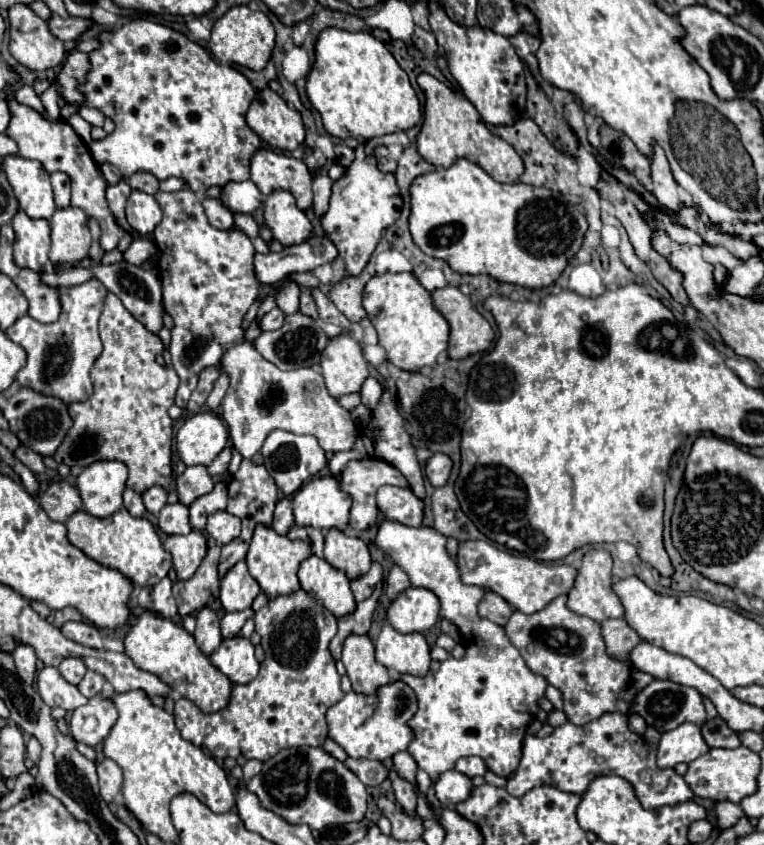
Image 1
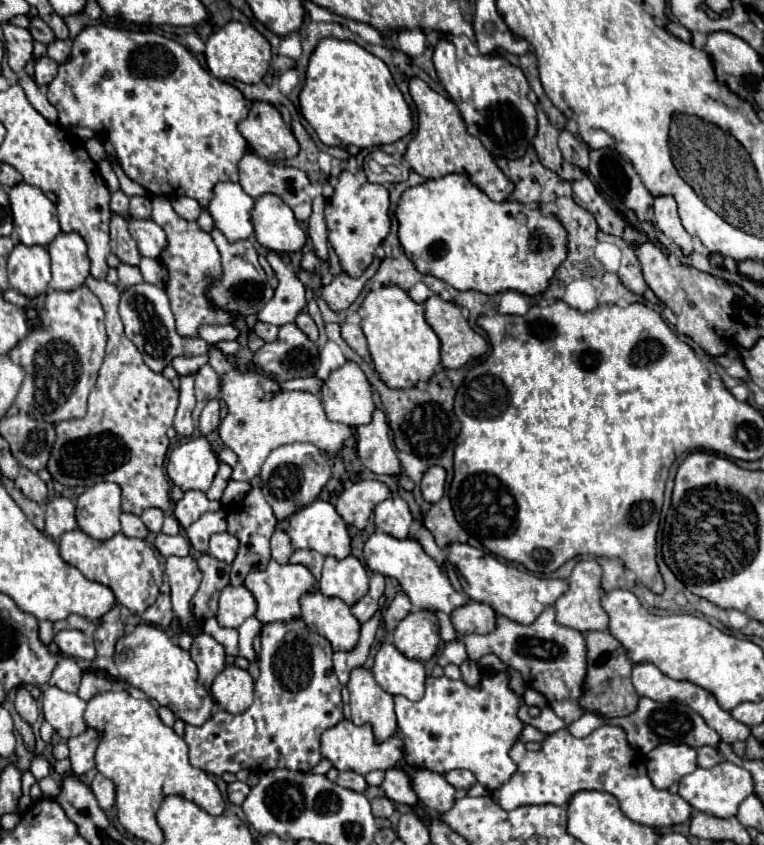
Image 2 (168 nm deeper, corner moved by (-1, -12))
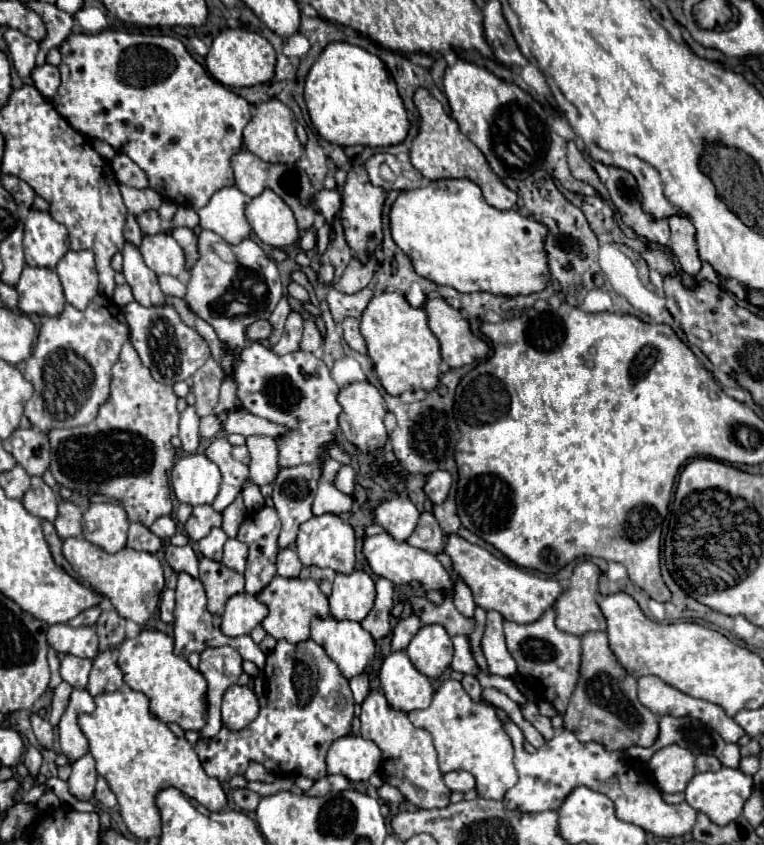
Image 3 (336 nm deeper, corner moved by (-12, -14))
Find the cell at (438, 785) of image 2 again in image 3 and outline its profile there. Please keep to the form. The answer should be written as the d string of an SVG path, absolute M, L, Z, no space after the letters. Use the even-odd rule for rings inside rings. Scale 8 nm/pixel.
M382 692L368 694L368 698L362 704L360 722L362 722L362 738L372 740L382 752L384 761L381 771L384 782L396 786L402 792L402 796L418 808L428 810L428 808L444 808L446 804L450 804L450 790L442 780L432 736L426 730L414 728L404 712L390 708Z

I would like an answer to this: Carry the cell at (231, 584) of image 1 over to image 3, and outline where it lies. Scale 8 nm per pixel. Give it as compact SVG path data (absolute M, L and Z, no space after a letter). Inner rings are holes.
M250 594L232 596L226 602L220 630L226 636L250 634L266 618L266 614L268 614L268 608L262 602L258 602L254 596Z

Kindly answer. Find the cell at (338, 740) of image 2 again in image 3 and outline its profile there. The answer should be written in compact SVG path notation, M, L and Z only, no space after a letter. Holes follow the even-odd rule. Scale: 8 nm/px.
M358 736L338 738L326 756L328 774L346 776L350 782L368 780L374 772L380 770L382 754L372 740Z

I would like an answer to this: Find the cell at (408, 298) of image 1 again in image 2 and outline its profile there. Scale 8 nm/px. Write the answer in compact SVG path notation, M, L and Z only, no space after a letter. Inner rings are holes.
M383 286L379 290L371 290L357 312L363 318L361 328L369 342L369 352L373 358L375 372L381 376L381 380L389 388L413 388L417 382L421 380L427 382L435 374L435 368L441 362L441 340L437 338L433 328L427 324L423 304L417 304L415 300L411 300L411 296L399 286Z

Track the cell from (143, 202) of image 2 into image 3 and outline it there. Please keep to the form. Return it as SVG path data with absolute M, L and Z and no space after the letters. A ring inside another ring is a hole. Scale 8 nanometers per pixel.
M148 210L140 216L136 216L136 220L138 220L138 226L140 226L142 234L146 234L146 236L154 236L154 234L162 232L162 220L160 220L156 210Z

